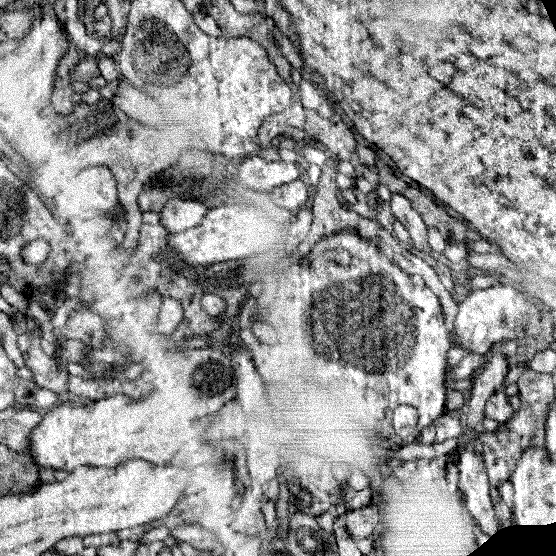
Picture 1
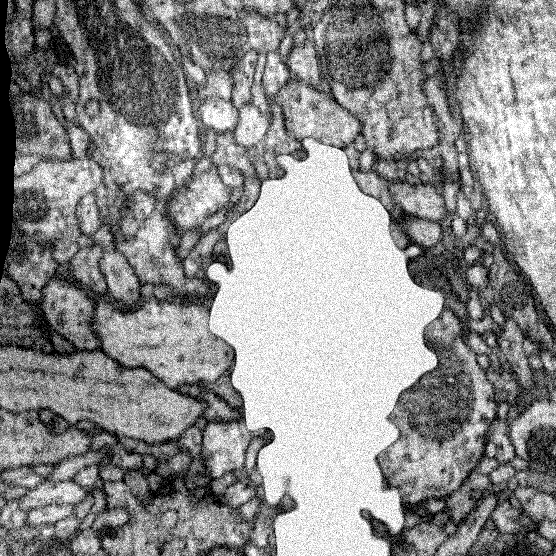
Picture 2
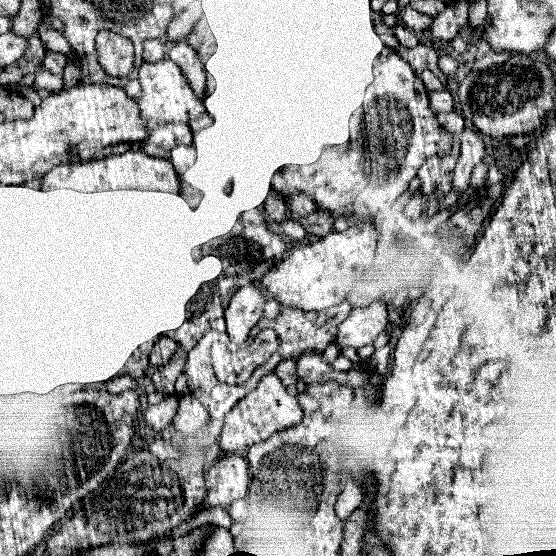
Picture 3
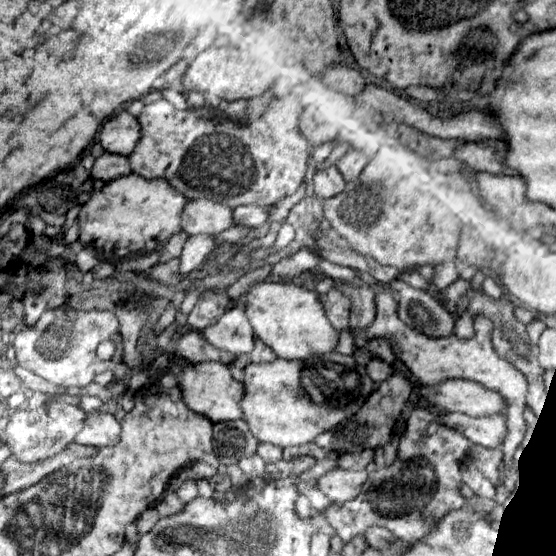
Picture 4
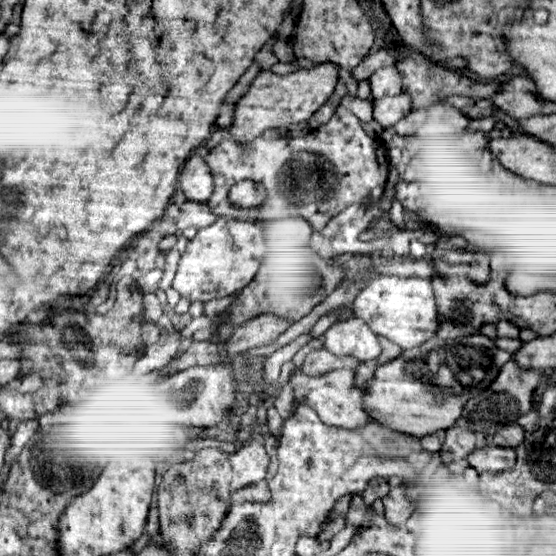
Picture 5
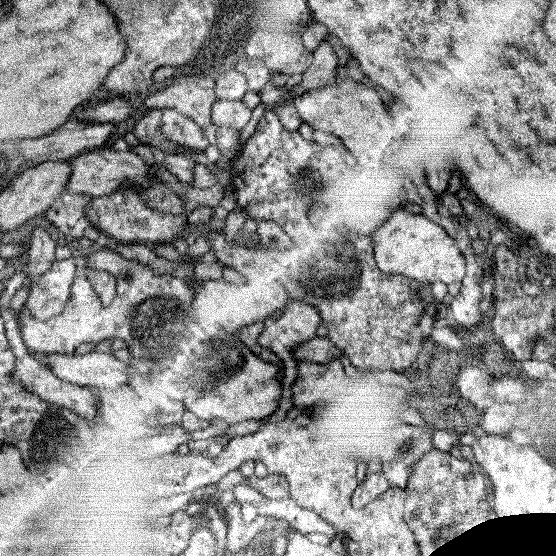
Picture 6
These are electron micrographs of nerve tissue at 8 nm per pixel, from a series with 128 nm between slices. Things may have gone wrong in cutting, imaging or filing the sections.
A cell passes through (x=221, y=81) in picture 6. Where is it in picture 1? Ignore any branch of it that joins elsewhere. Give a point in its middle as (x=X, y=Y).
(x=96, y=185)

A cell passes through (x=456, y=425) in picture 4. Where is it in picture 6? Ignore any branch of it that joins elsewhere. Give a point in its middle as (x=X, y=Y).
(x=33, y=375)

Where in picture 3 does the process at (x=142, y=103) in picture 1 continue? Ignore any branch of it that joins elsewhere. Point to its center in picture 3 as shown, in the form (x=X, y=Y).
(x=227, y=479)

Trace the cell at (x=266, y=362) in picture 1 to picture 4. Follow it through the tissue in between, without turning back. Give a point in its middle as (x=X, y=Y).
(x=60, y=349)

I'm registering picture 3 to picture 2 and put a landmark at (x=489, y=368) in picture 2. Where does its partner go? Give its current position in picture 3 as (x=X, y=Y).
(x=426, y=174)

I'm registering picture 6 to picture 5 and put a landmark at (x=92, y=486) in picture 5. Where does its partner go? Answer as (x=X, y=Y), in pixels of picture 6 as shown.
(x=542, y=467)

